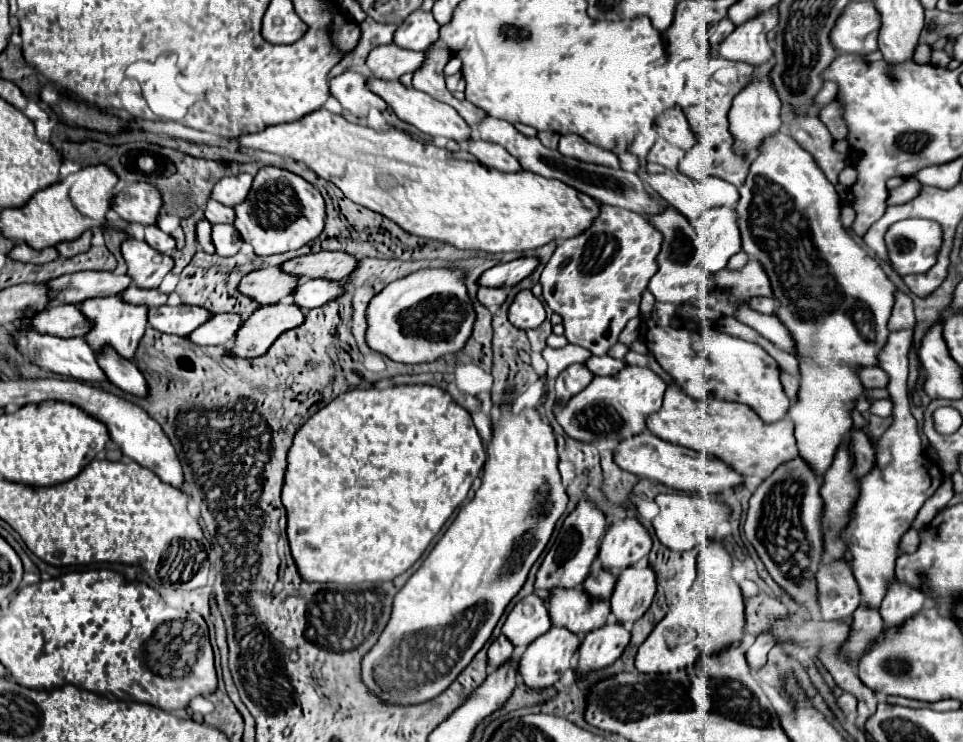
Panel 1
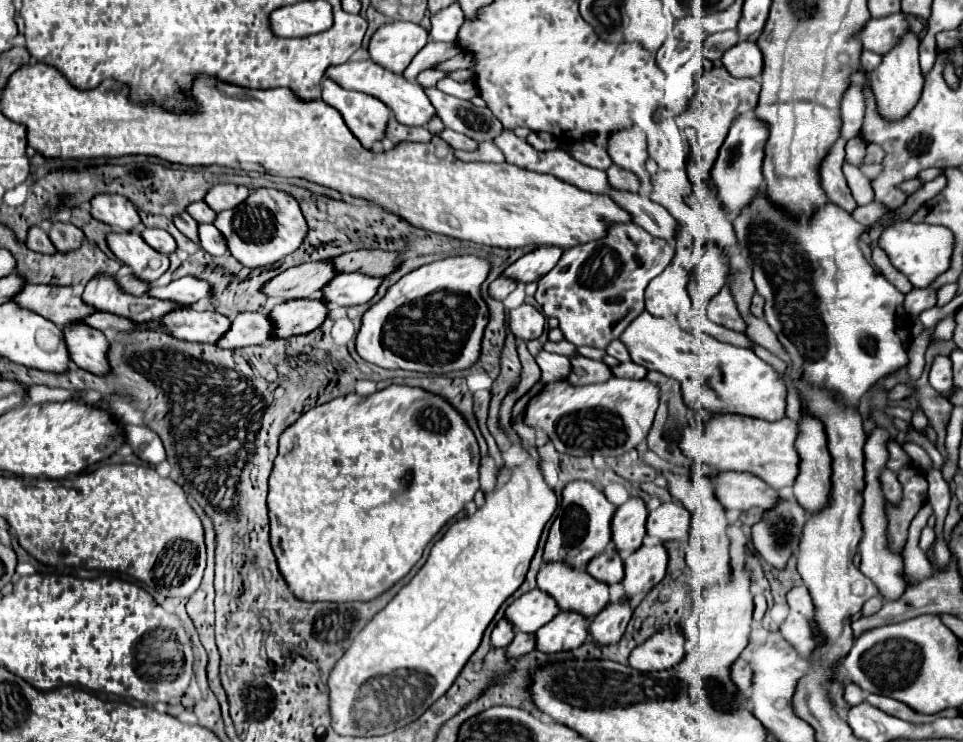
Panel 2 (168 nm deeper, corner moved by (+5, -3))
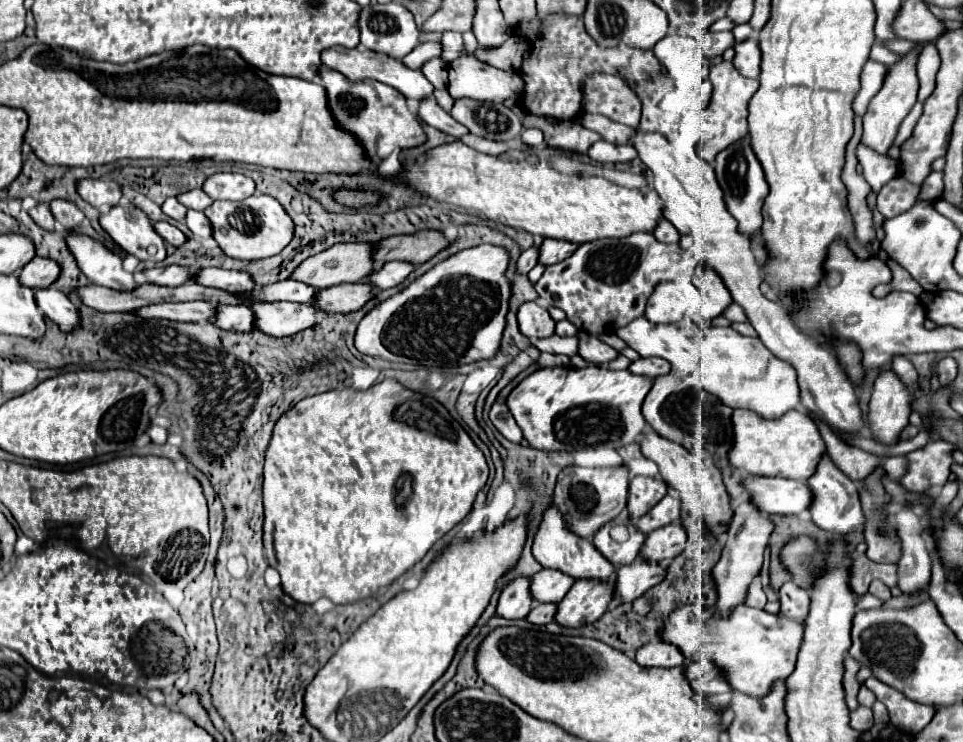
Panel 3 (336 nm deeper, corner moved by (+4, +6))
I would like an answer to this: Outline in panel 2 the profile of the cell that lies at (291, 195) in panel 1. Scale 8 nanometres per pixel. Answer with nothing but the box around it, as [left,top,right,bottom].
[214,188,308,268]

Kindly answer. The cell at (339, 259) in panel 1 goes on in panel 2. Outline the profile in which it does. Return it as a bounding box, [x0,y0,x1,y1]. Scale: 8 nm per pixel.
[330,250,400,278]

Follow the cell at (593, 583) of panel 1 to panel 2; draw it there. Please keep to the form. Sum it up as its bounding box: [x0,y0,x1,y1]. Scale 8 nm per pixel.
[586,544,624,584]

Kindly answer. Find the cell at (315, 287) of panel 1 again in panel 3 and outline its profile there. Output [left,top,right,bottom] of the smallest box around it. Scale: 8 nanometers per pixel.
[367,261,415,289]

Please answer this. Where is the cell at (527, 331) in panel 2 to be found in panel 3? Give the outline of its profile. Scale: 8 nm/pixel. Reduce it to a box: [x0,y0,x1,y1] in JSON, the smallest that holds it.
[517,303,555,339]

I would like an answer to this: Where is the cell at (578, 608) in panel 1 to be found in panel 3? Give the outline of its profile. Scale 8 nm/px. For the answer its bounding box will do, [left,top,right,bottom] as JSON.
[533,503,613,579]

